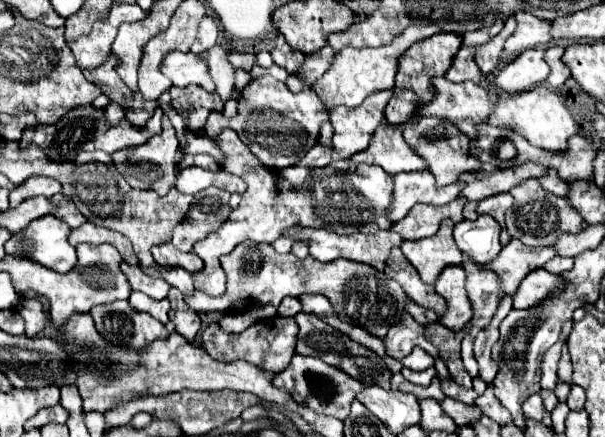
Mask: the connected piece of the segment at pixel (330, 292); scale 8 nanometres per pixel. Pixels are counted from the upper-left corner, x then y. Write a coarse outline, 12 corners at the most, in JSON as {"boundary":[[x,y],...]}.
{"boundary":[[240,243],[220,257],[226,291],[184,297],[194,311],[278,307],[320,293],[376,337],[408,295],[348,259],[280,255]]}

